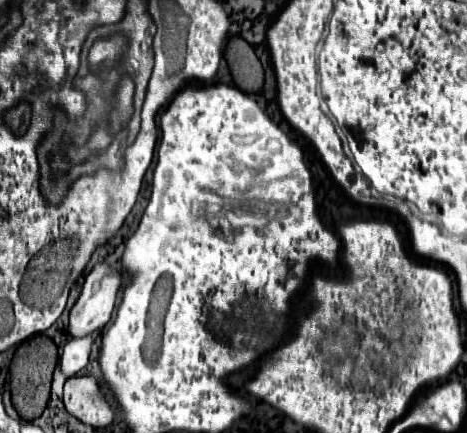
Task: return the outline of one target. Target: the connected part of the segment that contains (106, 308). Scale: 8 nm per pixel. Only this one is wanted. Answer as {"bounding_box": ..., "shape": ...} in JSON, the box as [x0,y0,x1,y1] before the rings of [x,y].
{"bounding_box":[70,262,122,338],"shape":[[[98,262],[86,276],[80,298],[70,310],[70,334],[80,338],[102,330],[112,316],[122,274],[106,262]]]}

